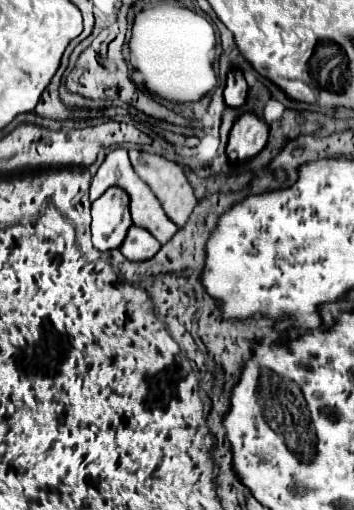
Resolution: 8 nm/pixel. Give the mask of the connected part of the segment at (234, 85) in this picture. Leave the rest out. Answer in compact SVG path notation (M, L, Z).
M237 70L229 72L223 96L225 96L225 106L229 106L229 108L241 108L245 104L247 82L245 82L241 72L237 72Z

